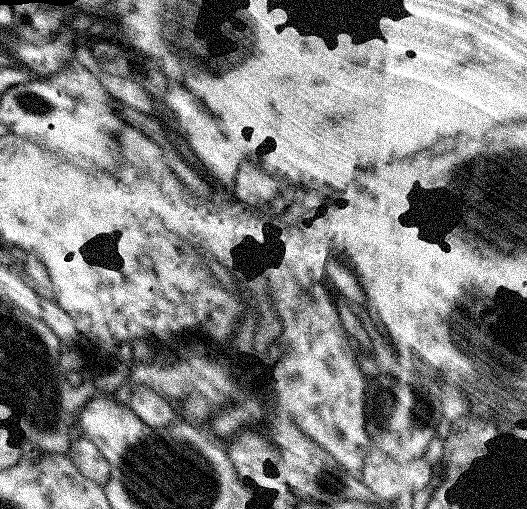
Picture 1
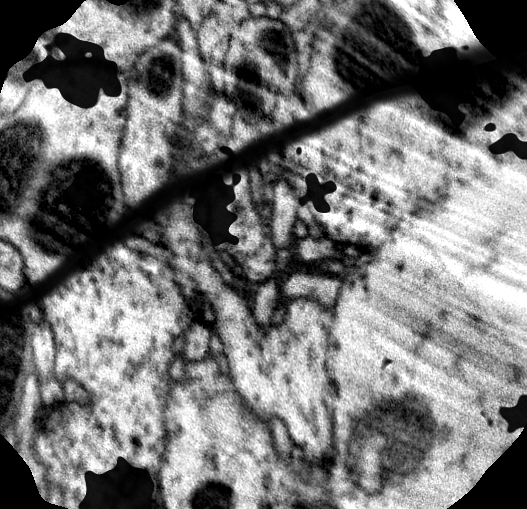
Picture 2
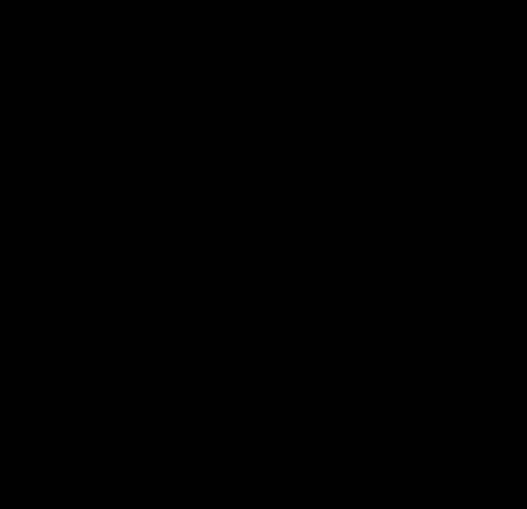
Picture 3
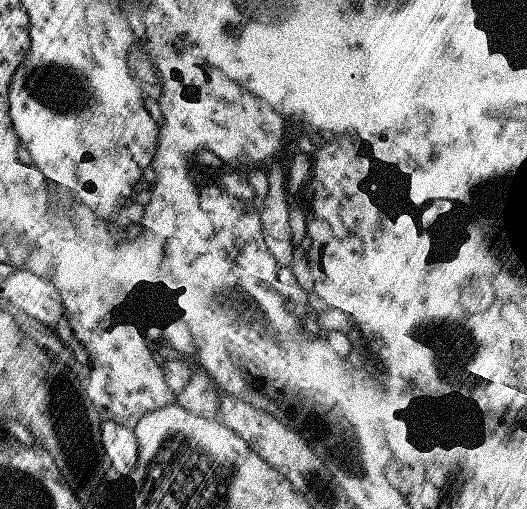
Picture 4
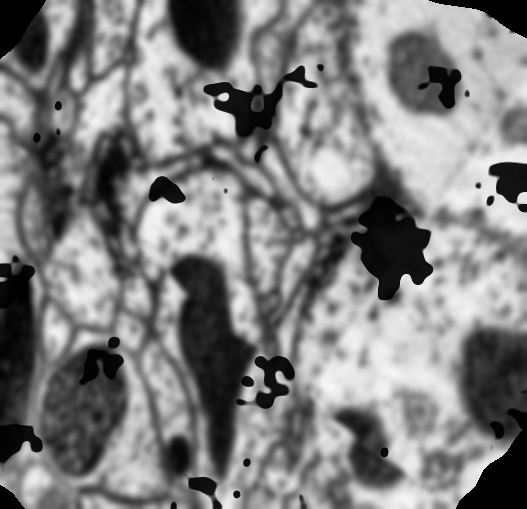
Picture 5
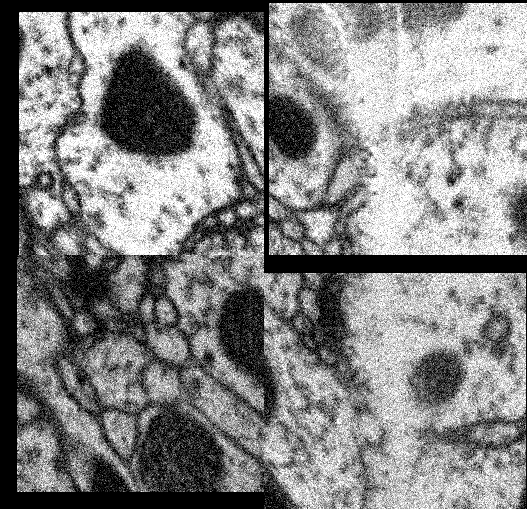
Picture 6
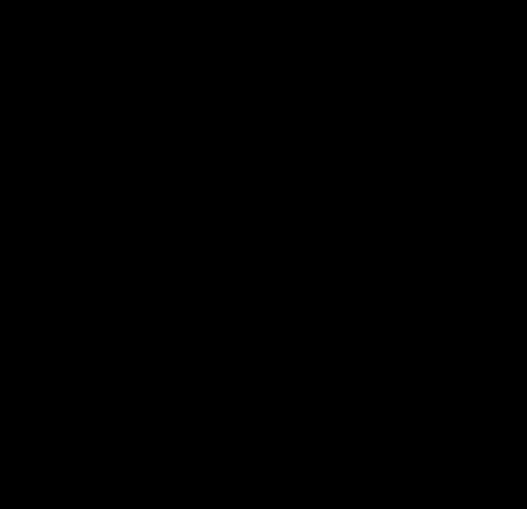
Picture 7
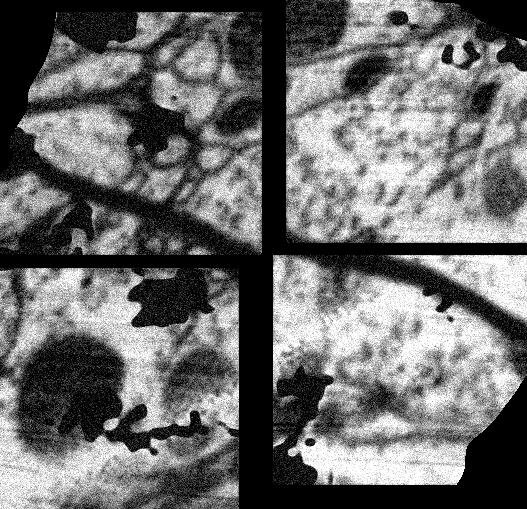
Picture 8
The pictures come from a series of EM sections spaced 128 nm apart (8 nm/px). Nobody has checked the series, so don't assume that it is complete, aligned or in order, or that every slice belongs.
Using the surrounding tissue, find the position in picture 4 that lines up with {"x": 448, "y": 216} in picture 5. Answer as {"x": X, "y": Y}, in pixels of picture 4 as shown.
{"x": 385, "y": 121}

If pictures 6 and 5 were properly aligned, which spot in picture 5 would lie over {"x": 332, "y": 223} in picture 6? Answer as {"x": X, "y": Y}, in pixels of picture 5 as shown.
{"x": 335, "y": 238}

